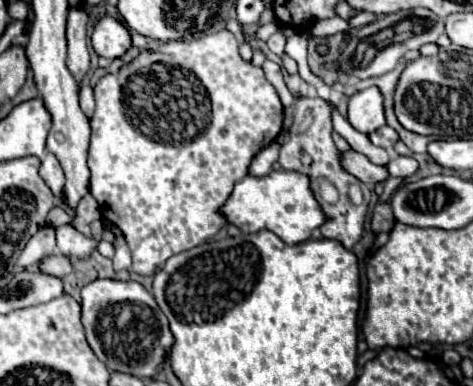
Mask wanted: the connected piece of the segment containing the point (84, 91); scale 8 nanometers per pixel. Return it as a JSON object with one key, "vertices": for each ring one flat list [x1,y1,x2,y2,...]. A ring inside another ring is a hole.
{"vertices":[[82,85,80,87,80,107,88,117,94,113,94,95,92,95,92,87,90,85]]}

